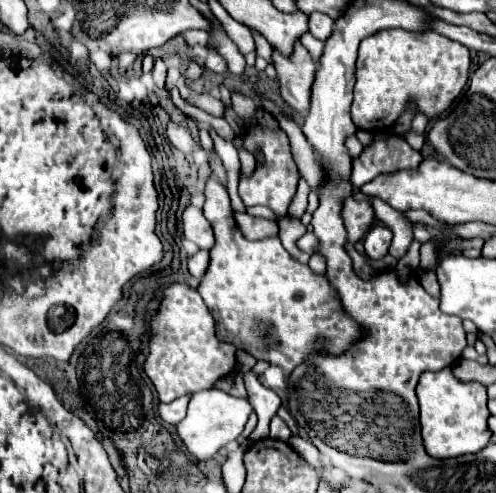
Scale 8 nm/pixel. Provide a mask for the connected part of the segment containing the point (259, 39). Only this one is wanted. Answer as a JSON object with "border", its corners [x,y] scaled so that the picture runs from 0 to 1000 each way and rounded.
{"border":[[[504,57],[504,65],[508,65],[512,85],[516,85],[516,110],[520,110],[520,114],[528,114],[528,118],[536,118],[540,126],[548,126],[548,122],[544,122],[548,93],[540,89],[540,81],[536,81],[536,77],[532,77],[524,65],[516,65],[516,61],[508,61],[508,57]]]}

